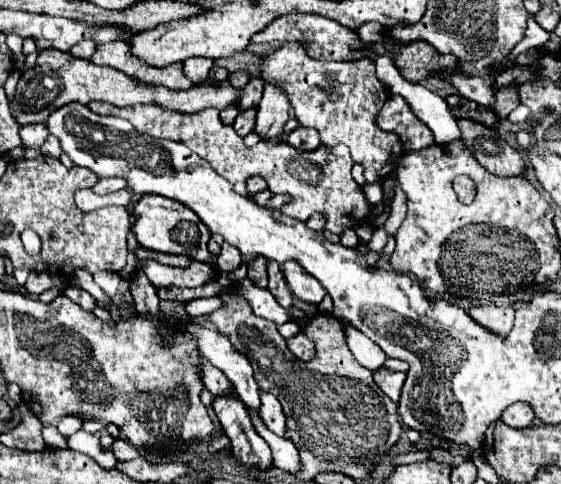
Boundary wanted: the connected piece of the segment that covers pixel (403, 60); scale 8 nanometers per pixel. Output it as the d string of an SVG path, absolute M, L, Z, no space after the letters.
M413 43L413 45L395 45L393 59L397 69L401 71L401 75L409 81L423 81L425 77L429 77L429 69L433 67L453 67L457 63L457 59L453 55L435 55L435 49L429 49L427 43Z

